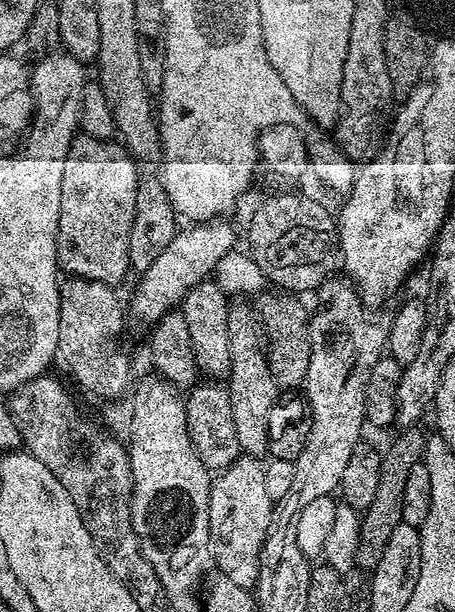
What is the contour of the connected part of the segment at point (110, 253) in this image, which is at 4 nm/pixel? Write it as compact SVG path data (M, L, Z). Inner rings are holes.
M83 134L73 140L66 158L66 170L62 170L62 210L56 239L56 262L69 277L116 286L124 275L129 275L130 226L134 226L136 191L141 178L136 168L137 161L133 160L123 143L90 138Z

